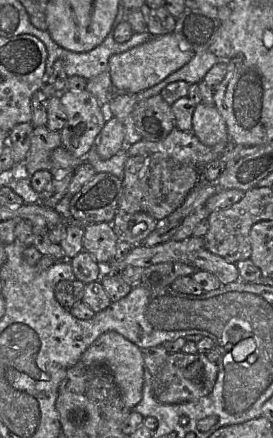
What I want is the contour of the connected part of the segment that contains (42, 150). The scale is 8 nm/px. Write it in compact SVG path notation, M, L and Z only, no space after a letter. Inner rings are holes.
M46 126L35 127L25 159L25 169L28 174L31 176L39 170L50 171L51 154L60 146L60 132L51 131Z

